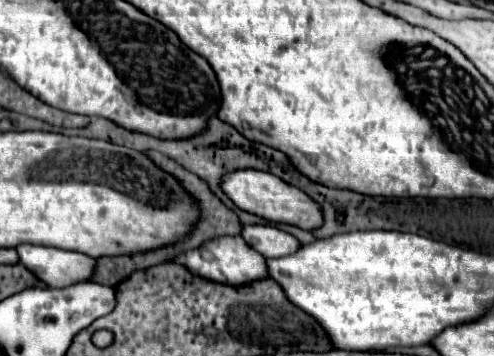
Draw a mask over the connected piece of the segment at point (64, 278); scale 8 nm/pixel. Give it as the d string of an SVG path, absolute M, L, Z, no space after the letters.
M20 245L20 263L28 267L48 287L68 287L94 277L96 259L76 253L62 251L42 245Z

